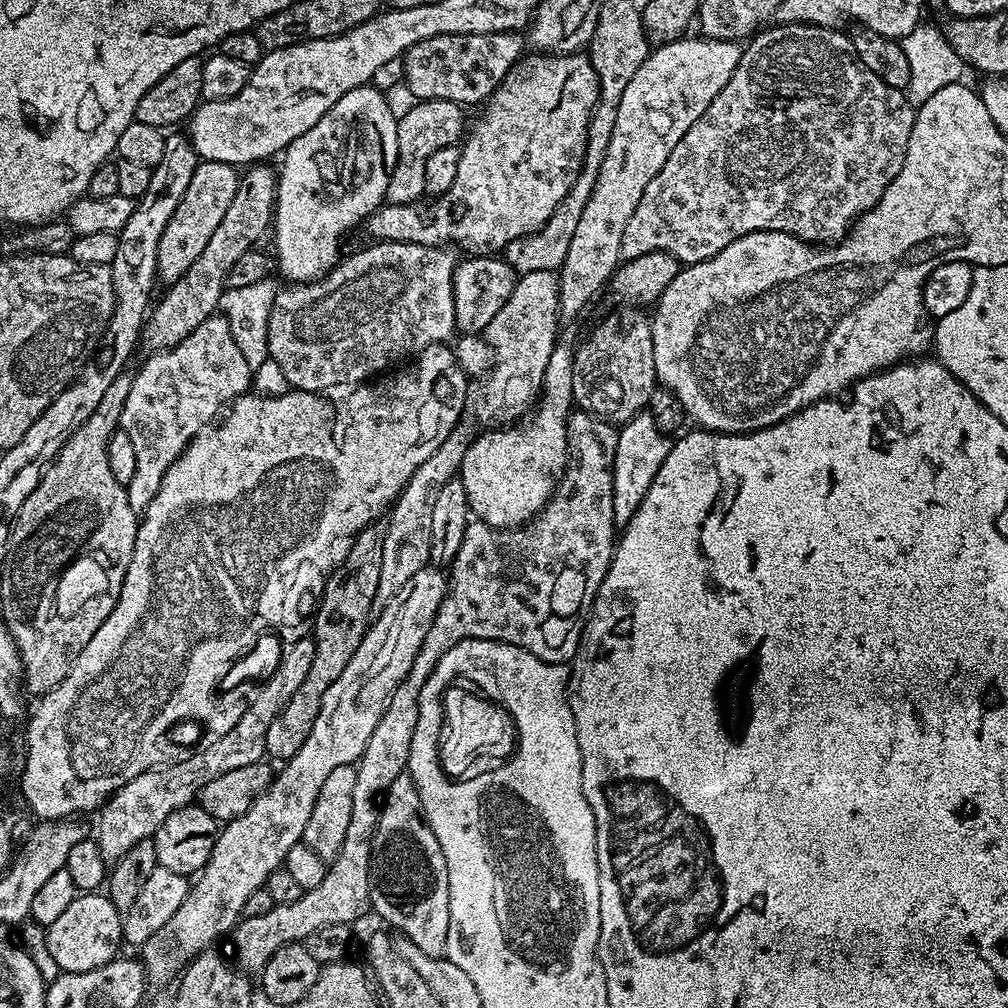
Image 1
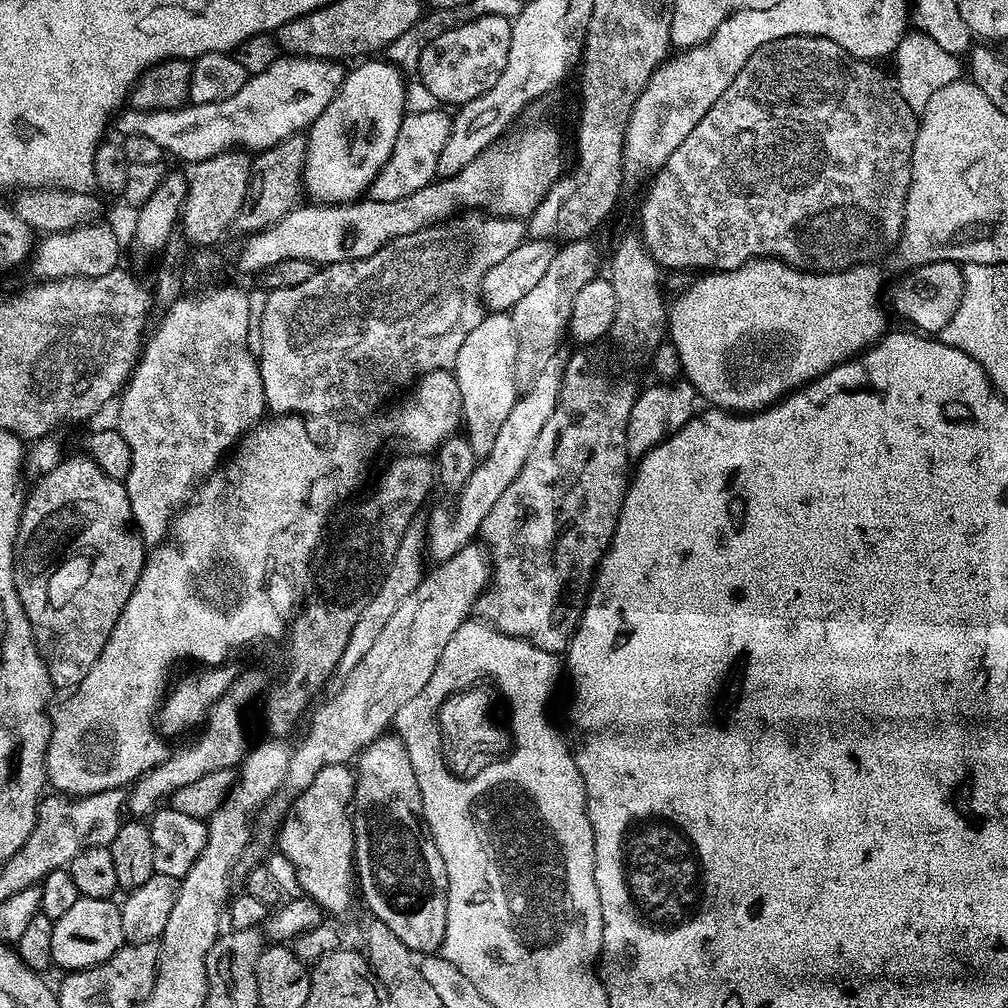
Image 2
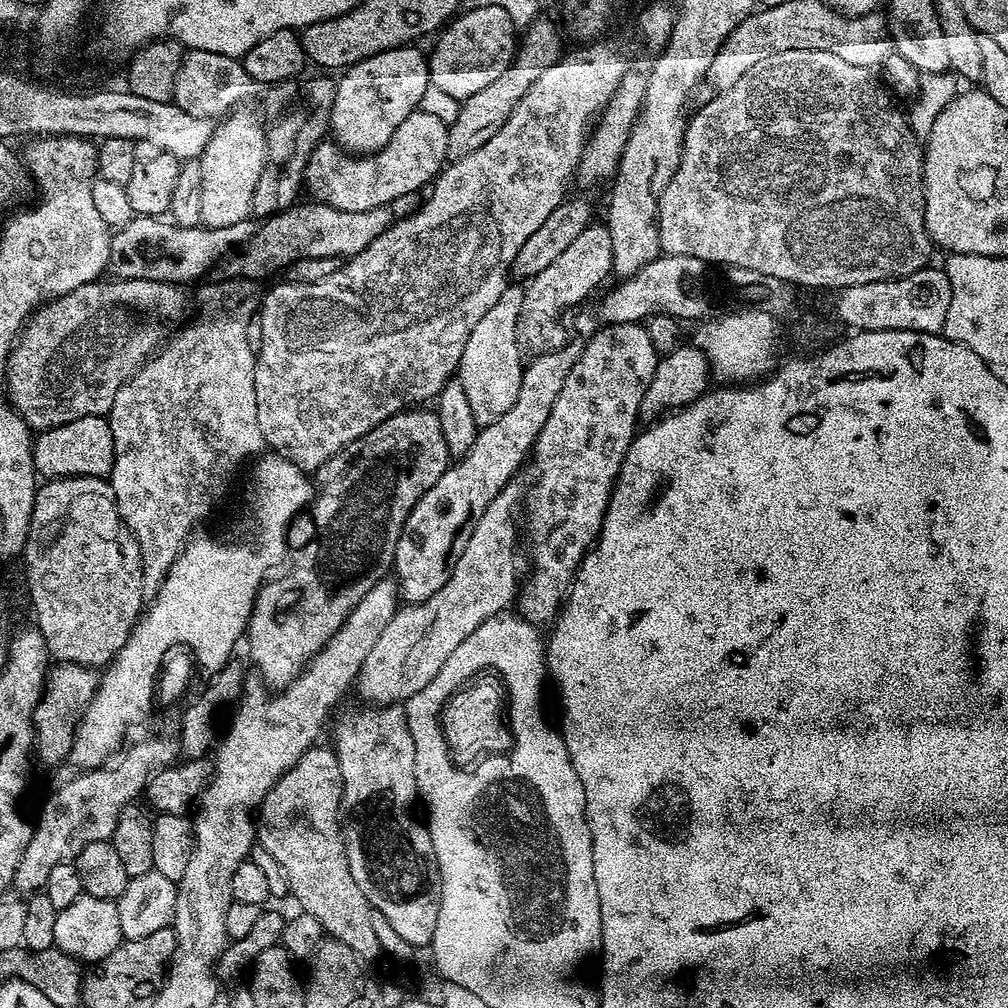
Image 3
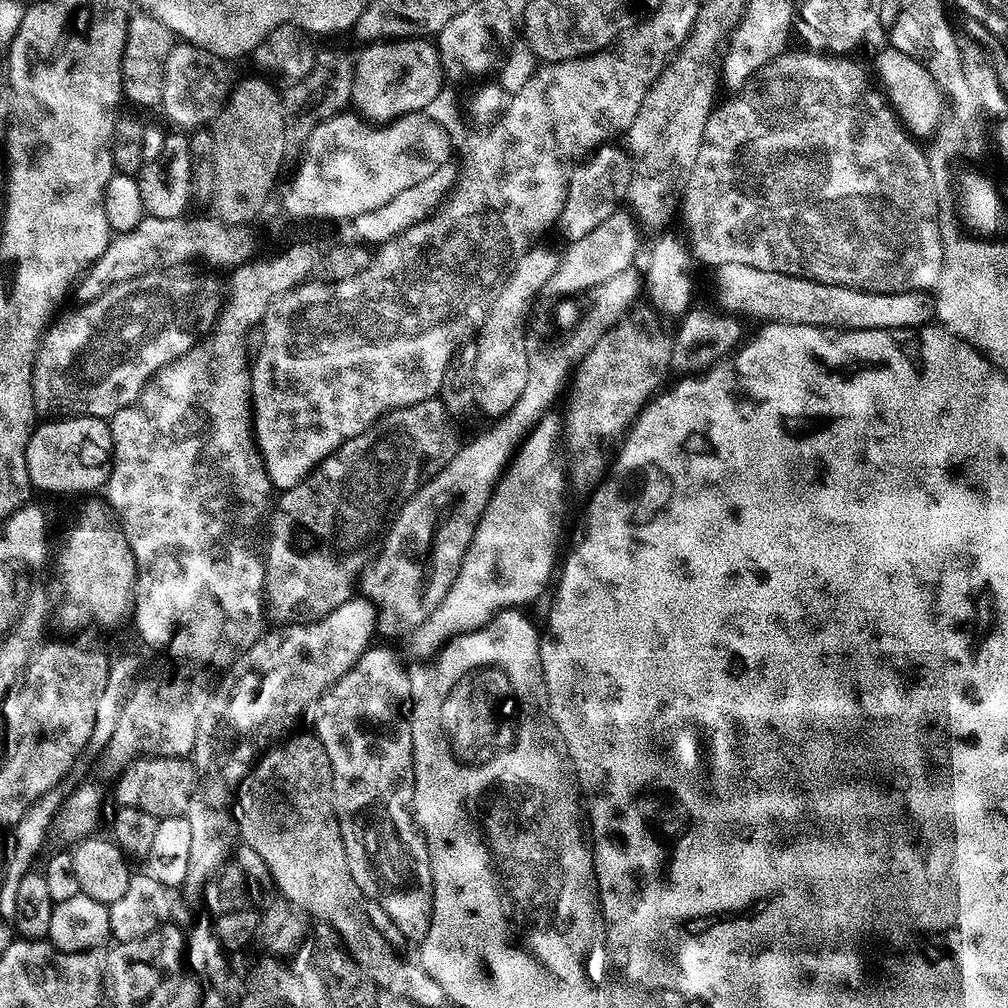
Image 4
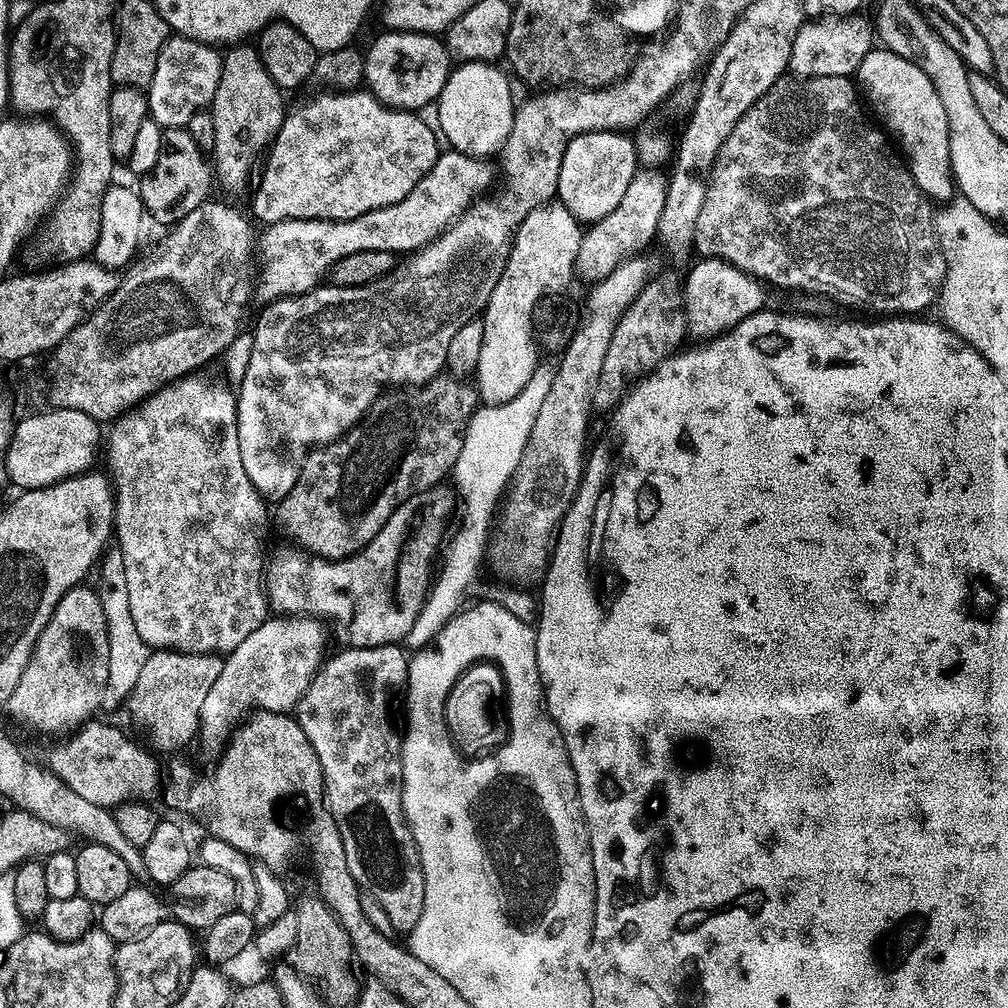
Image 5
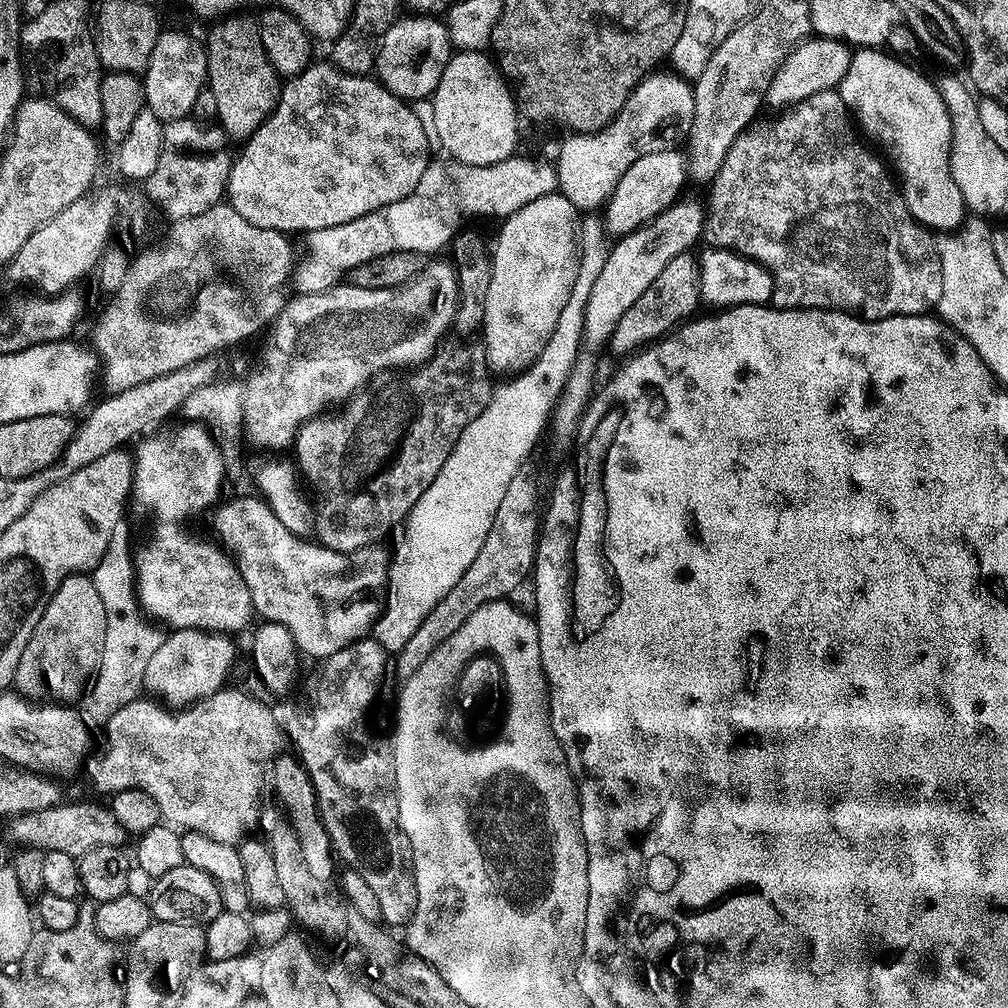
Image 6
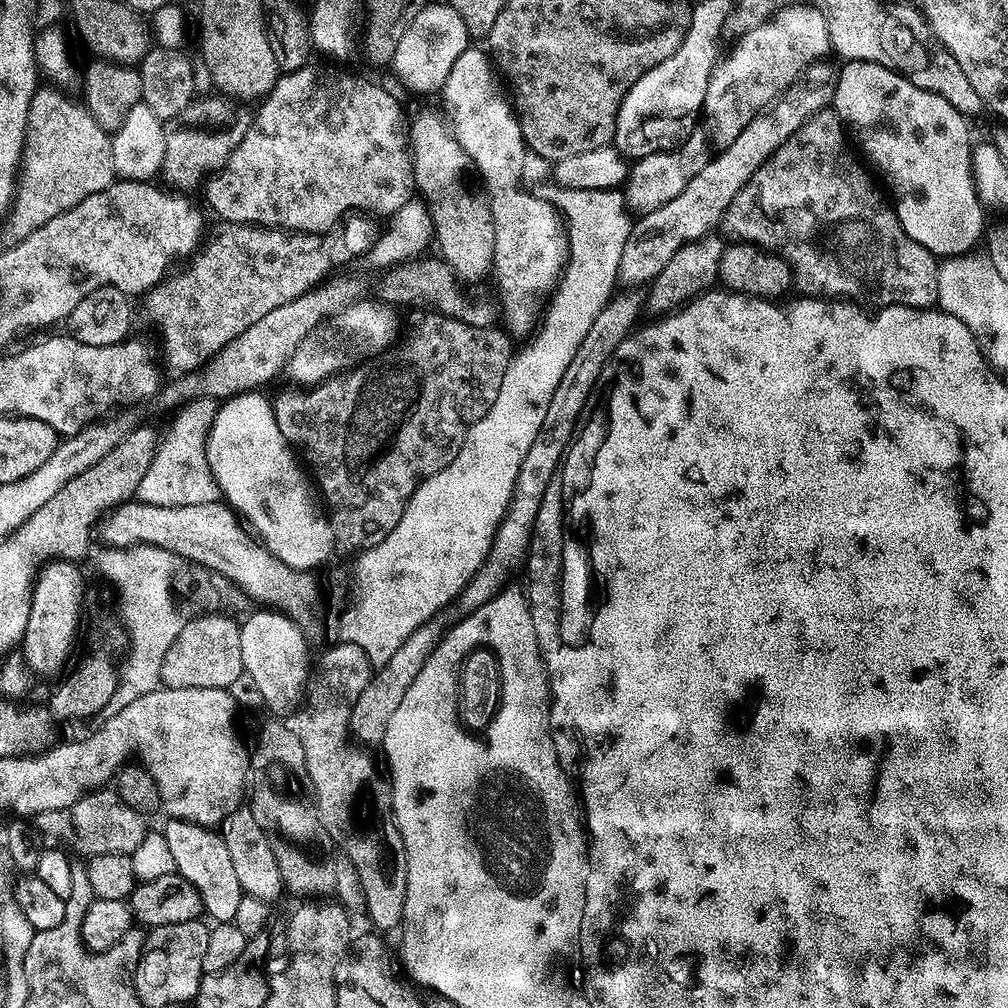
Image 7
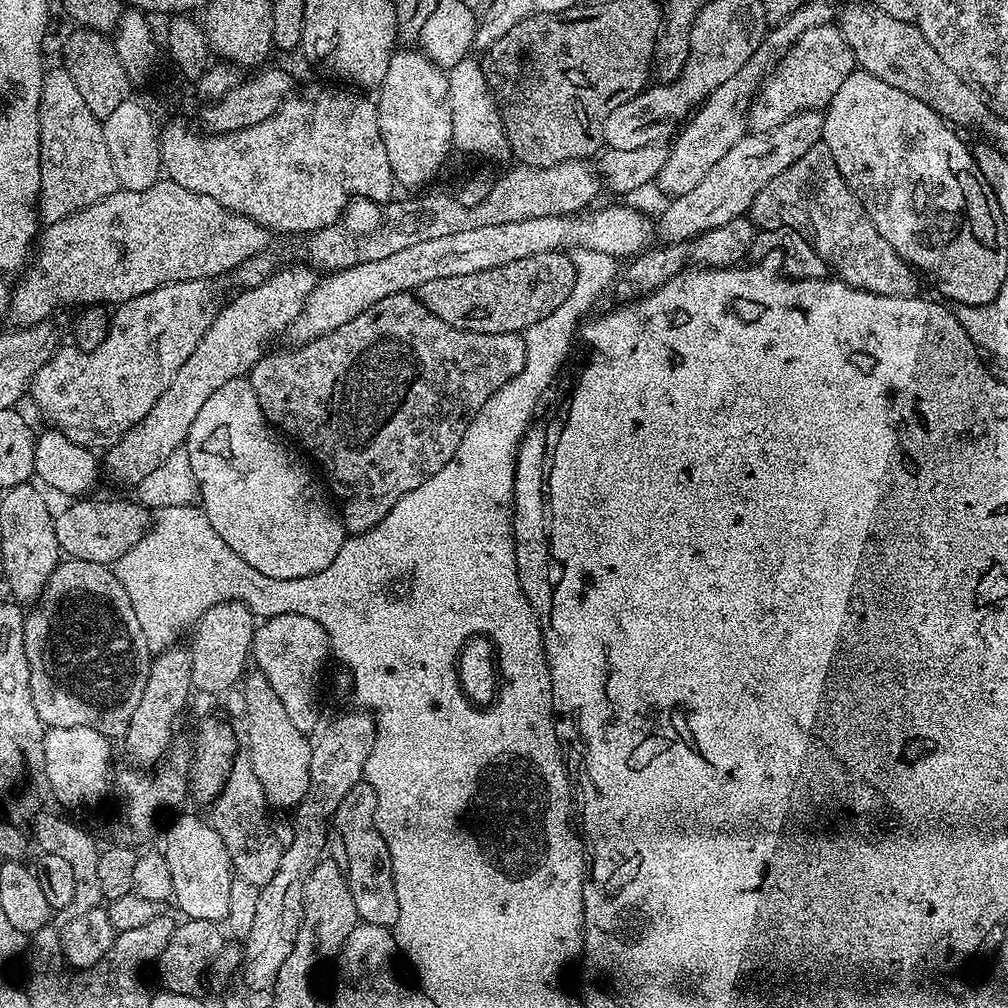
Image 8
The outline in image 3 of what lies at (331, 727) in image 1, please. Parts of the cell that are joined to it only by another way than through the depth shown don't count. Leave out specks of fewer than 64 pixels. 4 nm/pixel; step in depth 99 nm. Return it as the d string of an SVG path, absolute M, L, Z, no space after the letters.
M514 478L503 490L482 510L482 518L474 526L470 534L470 542L466 542L466 550L458 558L446 586L438 590L421 604L405 603L397 607L394 618L390 618L386 630L382 630L378 642L374 642L374 650L366 654L366 662L362 662L362 670L356 675L354 692L357 692L368 706L396 706L410 699L414 694L424 691L424 687L444 668L446 658L484 620L499 617L505 611L508 603L515 601L518 596L518 579L516 580L516 536L518 540L518 516L516 508L521 507L526 495L525 489L520 489L519 479Z

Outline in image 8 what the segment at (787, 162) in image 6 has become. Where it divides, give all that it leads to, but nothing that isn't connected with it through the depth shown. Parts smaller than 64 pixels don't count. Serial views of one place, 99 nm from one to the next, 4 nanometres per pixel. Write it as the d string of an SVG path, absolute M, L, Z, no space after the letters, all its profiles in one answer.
M822 142L810 146L806 154L802 154L796 162L786 166L786 170L782 170L776 178L770 178L770 182L766 182L762 190L758 190L758 198L754 198L750 209L750 219L753 224L764 230L783 226L792 228L799 236L806 237L814 246L814 250L818 250L818 254L827 262L829 269L839 279L845 280L855 288L887 296L917 295L916 269L900 257L894 246L882 234L878 234L870 214L866 212L862 202L846 182L846 178L838 170L834 154L830 154L830 150Z

